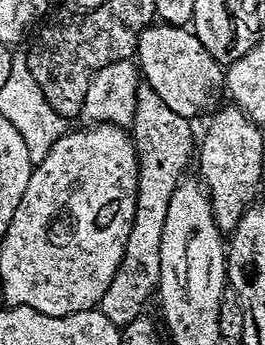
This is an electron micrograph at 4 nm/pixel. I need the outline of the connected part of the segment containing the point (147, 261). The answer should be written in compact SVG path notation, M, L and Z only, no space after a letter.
M141 81L137 89L137 105L131 124L132 141L139 157L137 203L134 207L133 227L129 231L122 261L117 273L109 283L109 289L102 295L98 308L110 322L120 329L142 316L144 305L158 290L161 267L161 236L169 201L174 191L186 176L190 161L192 164L197 139L193 137L192 120L172 111L160 99L147 82Z

